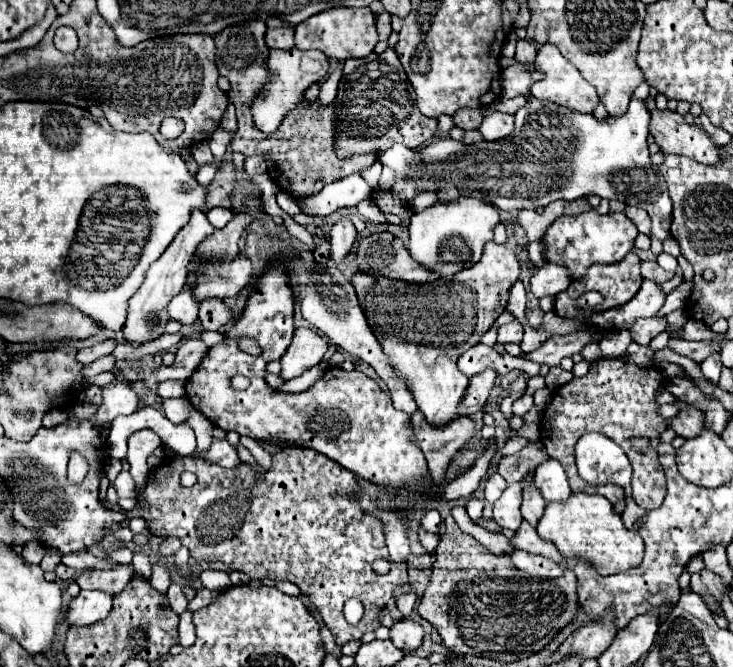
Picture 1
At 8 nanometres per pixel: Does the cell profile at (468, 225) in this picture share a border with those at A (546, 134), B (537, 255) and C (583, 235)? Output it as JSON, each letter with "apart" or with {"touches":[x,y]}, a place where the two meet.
{"A":{"touches":[483,200]},"B":"apart","C":"apart"}

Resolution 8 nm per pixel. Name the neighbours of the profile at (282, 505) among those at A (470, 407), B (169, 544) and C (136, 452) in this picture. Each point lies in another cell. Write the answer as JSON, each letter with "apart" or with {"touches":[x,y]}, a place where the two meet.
{"A":"apart","B":{"touches":[177,537]},"C":{"touches":[145,487]}}

